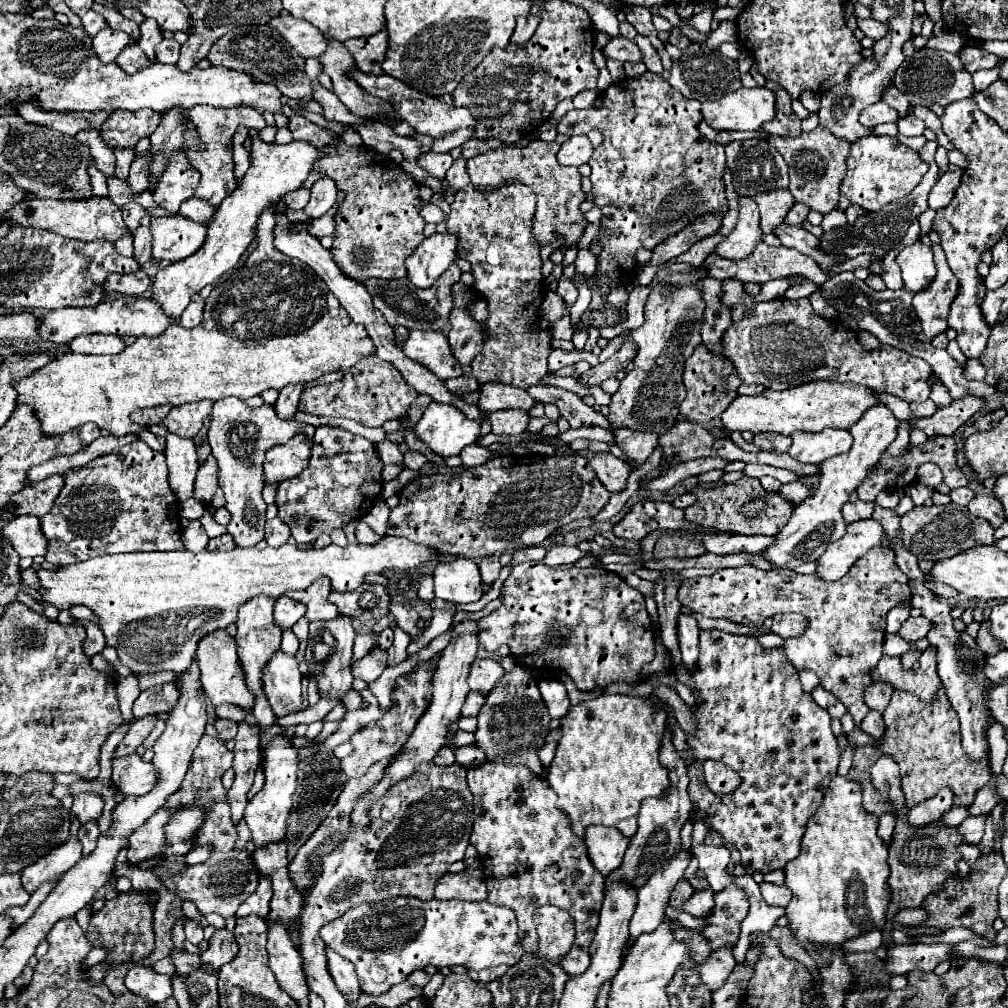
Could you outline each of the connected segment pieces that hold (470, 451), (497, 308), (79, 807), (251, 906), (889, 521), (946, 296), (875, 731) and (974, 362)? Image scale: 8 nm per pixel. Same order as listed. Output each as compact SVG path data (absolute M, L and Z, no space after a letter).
M476 443L466 447L462 453L460 453L460 459L466 467L474 467L474 465L482 465L484 461L488 461L490 457L490 451L486 447L478 447Z
M508 183L506 187L500 187L492 193L480 193L474 191L472 185L466 185L454 195L454 203L450 205L450 219L446 223L446 229L454 235L458 235L458 251L462 251L462 259L466 259L472 265L472 273L476 277L474 289L486 299L490 317L484 321L484 327L490 329L490 339L486 339L486 347L482 349L482 355L474 359L472 363L472 375L478 379L478 383L488 381L500 381L508 383L520 389L526 389L534 383L538 383L548 373L548 353L550 353L550 337L548 333L530 333L534 323L538 323L538 309L544 299L544 291L540 287L542 279L542 261L540 261L540 247L532 239L532 215L534 215L534 193L530 187L522 183Z
M80 793L80 795L74 795L74 805L72 805L70 813L74 813L78 817L80 825L84 825L88 821L98 821L102 815L102 807L104 807L104 801L100 799L100 795Z
M260 877L260 885L258 885L258 891L254 891L254 895L250 895L242 905L240 909L236 911L238 917L246 917L246 915L258 915L262 919L268 917L270 913L270 881L268 879L262 879Z
M874 505L874 513L872 517L876 521L882 523L886 537L894 543L894 551L896 551L896 559L898 559L898 567L900 571L908 577L908 585L912 591L912 607L920 607L922 615L932 623L930 633L926 635L930 645L936 645L936 657L938 657L938 675L946 687L946 695L952 703L952 707L956 709L958 717L960 717L960 725L962 725L962 749L966 751L966 755L974 761L980 761L982 757L986 757L988 751L988 729L996 723L988 703L990 703L990 691L988 687L992 687L990 679L984 673L984 665L986 665L986 655L982 653L982 649L976 645L976 641L968 635L968 633L958 633L952 627L952 617L950 617L950 607L946 603L940 603L934 599L934 593L924 585L924 573L918 569L918 559L904 551L902 547L902 537L900 537L900 517L896 511L892 509L884 509L880 505Z
M938 243L932 245L934 251L934 263L936 263L936 277L932 279L932 283L914 293L914 309L922 321L922 335L918 339L922 341L930 341L934 335L942 333L948 329L948 311L950 311L950 303L954 299L954 291L958 291L958 281L954 279L944 251Z
M868 711L868 715L864 717L862 721L862 731L880 739L884 735L884 719L882 719L882 713L878 711Z
M968 359L966 367L964 367L964 375L970 381L984 381L986 377L986 367L982 367L982 363L978 359Z

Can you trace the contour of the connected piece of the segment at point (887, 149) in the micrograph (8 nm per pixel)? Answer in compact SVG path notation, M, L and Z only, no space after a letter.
M874 135L862 137L850 145L846 167L848 171L840 183L840 193L846 195L850 203L856 203L866 211L878 211L892 201L904 199L928 171L928 163L922 161L916 151L902 145L898 139Z

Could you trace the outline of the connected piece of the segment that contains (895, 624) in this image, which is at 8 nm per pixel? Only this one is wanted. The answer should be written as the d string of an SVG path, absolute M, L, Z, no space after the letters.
M900 603L898 607L892 607L892 611L886 617L886 631L896 633L898 627L902 625L902 621L904 621L904 611L910 611L910 609L912 609L910 603Z

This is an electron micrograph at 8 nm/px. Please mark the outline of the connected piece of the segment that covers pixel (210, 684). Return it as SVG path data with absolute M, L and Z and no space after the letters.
M218 629L214 633L204 635L198 641L198 651L196 651L198 667L200 667L200 681L202 689L208 701L212 705L222 705L222 703L236 703L244 709L250 709L254 705L254 695L250 695L244 679L242 679L242 669L238 667L238 655L234 647L234 637L226 633L226 629Z

